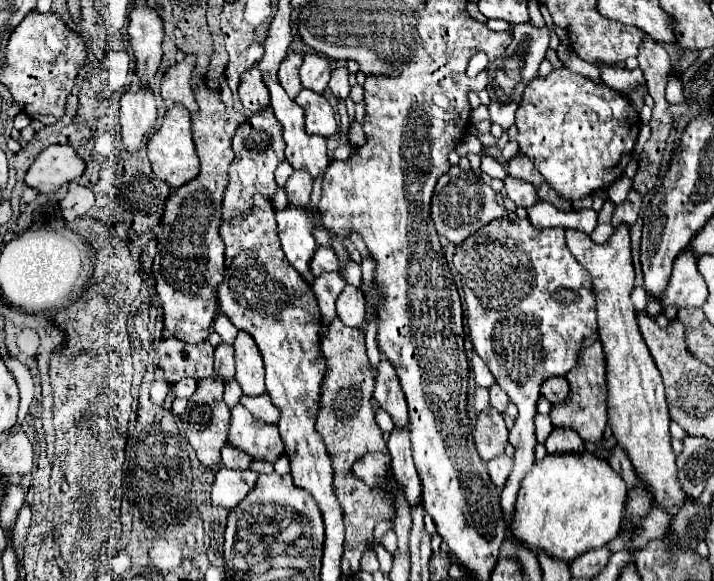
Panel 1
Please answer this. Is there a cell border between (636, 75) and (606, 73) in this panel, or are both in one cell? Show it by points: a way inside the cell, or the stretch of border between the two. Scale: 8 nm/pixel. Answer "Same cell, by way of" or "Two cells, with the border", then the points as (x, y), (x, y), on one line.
Same cell, by way of (633, 77)

